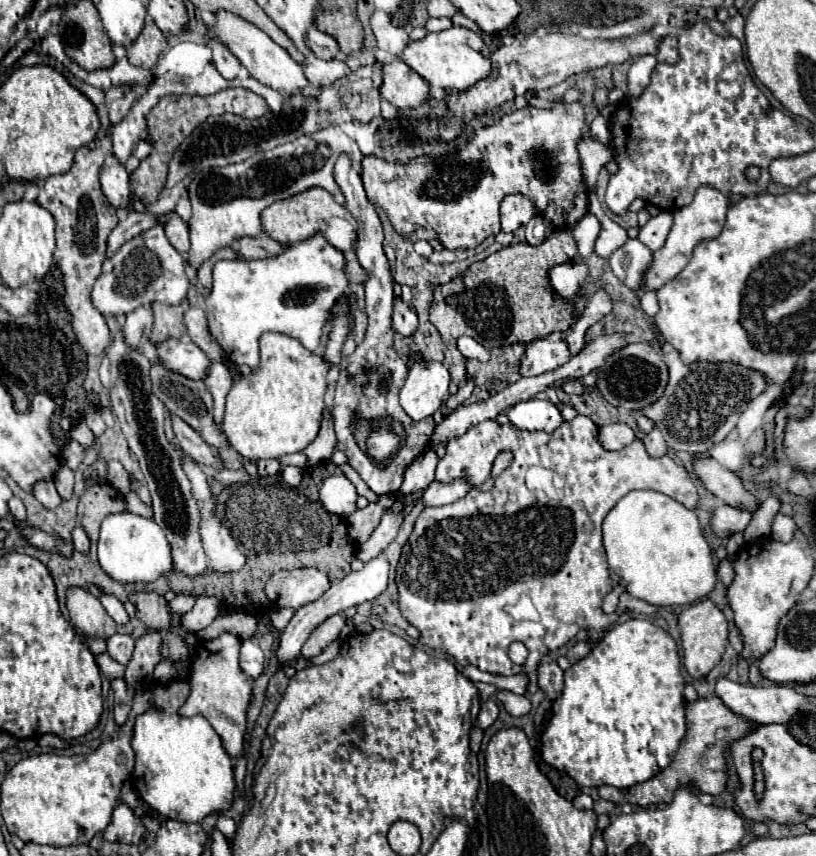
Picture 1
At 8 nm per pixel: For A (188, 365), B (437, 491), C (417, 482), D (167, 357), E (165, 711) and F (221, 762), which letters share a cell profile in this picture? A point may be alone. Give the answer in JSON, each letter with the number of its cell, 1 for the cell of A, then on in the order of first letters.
{"A":1,"B":2,"C":3,"D":1,"E":4,"F":4}

